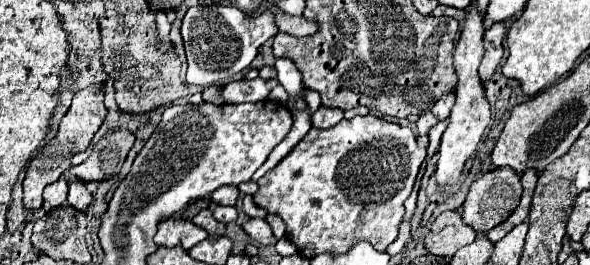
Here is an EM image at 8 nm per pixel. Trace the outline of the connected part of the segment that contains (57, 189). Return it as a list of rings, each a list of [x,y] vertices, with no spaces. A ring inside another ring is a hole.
[[[60,177],[56,183],[52,185],[46,185],[44,189],[44,209],[52,209],[52,207],[58,207],[66,201],[66,195],[68,195],[68,183],[64,177]]]

